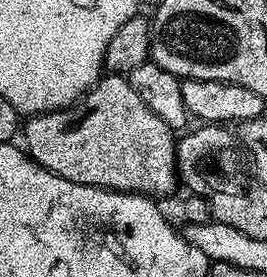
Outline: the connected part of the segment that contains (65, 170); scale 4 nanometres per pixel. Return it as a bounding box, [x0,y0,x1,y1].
[24,74,179,198]

